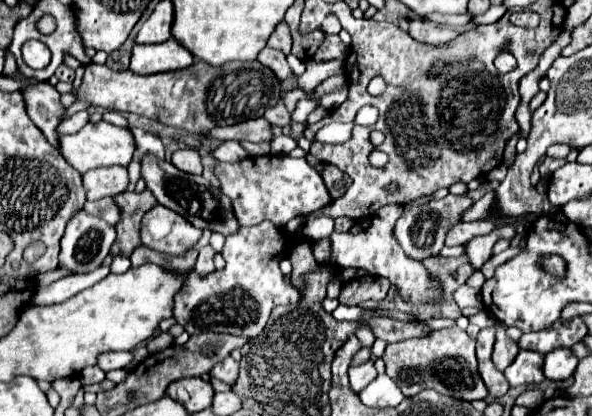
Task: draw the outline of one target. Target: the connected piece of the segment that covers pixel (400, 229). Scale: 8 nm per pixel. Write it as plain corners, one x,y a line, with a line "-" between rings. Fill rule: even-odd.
447,195
439,201
431,201
427,205
421,207
411,207
411,209
403,209
403,215
399,217
393,233
395,239
399,243
399,247
403,249
403,253
407,253
407,257
413,257
415,261
423,261
427,257
437,257
445,245
445,235
447,231
459,221
461,213
465,209
469,209
473,205
473,201
467,195

